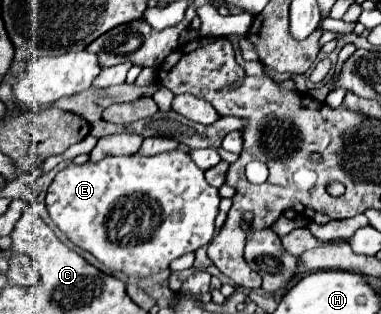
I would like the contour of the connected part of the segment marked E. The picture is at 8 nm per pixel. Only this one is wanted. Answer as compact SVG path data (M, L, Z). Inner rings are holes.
M181 149L153 157L105 157L99 163L69 165L57 173L47 191L47 211L73 245L89 251L107 269L141 279L169 269L173 259L207 245L215 231L219 201L217 189L207 185L203 171Z

